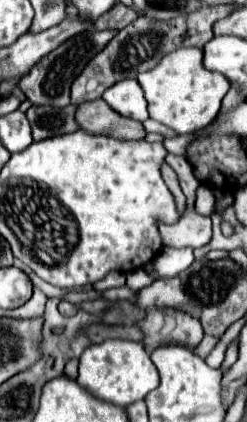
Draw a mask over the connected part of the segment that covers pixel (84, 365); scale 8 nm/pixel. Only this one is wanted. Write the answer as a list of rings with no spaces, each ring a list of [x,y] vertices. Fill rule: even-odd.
[[[106,340],[102,344],[92,344],[82,352],[78,384],[104,402],[112,402],[116,406],[130,406],[138,400],[144,400],[148,392],[158,388],[160,378],[156,366],[150,360],[150,354],[140,342]]]

